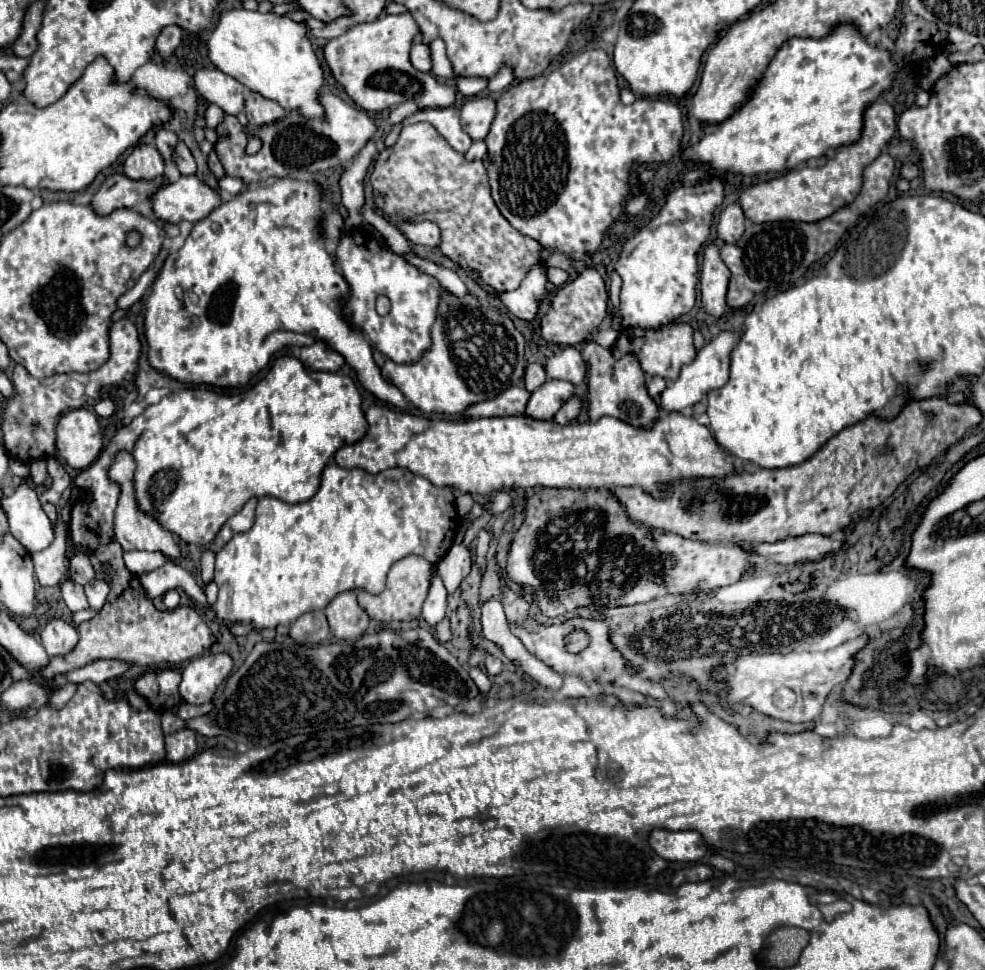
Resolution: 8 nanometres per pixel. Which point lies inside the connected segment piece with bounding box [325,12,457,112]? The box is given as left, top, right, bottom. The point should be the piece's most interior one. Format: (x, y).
(371, 61)

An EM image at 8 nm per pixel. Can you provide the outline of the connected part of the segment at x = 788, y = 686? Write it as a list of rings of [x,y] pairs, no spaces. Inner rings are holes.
[[[859,636],[851,642],[841,644],[835,650],[829,652],[791,652],[787,656],[783,654],[749,654],[749,656],[741,656],[737,658],[737,662],[733,666],[719,666],[713,670],[713,676],[717,680],[725,680],[729,684],[729,702],[741,702],[741,704],[749,704],[755,710],[769,714],[773,718],[779,720],[787,720],[787,722],[811,722],[817,720],[817,716],[821,714],[821,708],[825,704],[825,698],[829,696],[831,688],[839,686],[841,682],[847,680],[847,676],[851,674],[853,666],[855,666],[855,654],[859,650],[863,650],[867,646],[869,638],[867,636]],[[787,692],[793,692],[793,700],[789,702]]]

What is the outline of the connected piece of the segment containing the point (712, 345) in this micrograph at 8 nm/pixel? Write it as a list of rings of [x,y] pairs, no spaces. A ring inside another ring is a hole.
[[[725,330],[725,332],[721,332],[717,338],[713,338],[709,344],[705,344],[705,346],[697,352],[697,358],[695,358],[691,364],[683,366],[679,378],[677,378],[675,382],[671,382],[671,384],[663,390],[663,394],[661,394],[661,408],[667,410],[667,412],[673,412],[673,410],[679,412],[679,410],[683,410],[683,408],[687,408],[687,406],[697,404],[697,402],[701,400],[701,396],[707,394],[709,390],[721,388],[721,386],[727,382],[727,378],[729,378],[729,356],[731,356],[731,350],[735,348],[735,344],[739,342],[739,338],[741,338],[739,332],[729,332],[729,330]]]

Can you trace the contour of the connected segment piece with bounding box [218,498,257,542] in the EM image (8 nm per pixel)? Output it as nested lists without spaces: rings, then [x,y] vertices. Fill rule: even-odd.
[[[251,498],[235,516],[231,516],[218,533],[224,542],[228,542],[235,534],[247,532],[255,520],[255,504],[257,498]]]

